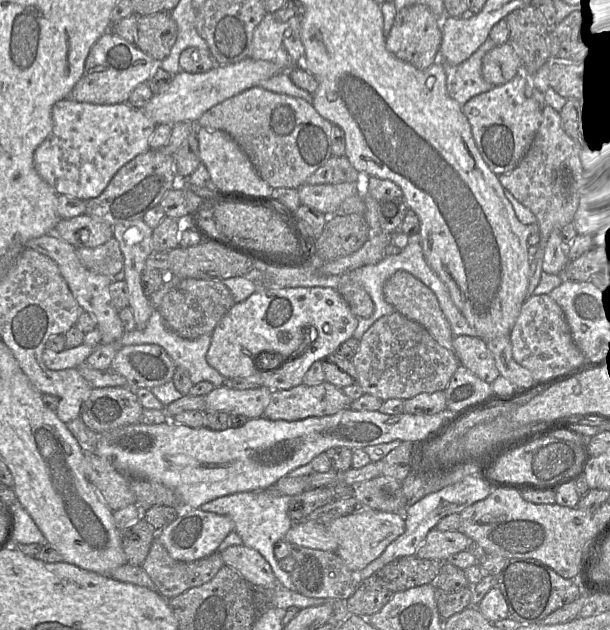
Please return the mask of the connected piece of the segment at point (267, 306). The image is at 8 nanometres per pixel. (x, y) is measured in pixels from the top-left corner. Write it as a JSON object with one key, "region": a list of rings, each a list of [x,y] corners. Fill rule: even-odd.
{"region":[[[257,285],[257,290],[252,295],[236,303],[217,324],[211,334],[206,360],[224,378],[248,378],[249,381],[271,391],[288,390],[303,383],[306,372],[315,361],[322,361],[334,354],[343,342],[353,337],[357,325],[358,318],[352,314],[339,292],[333,288],[266,289],[266,286]],[[266,358],[273,359],[266,362],[270,367],[267,372],[261,370],[258,365],[258,362],[261,363],[261,360]]]}

